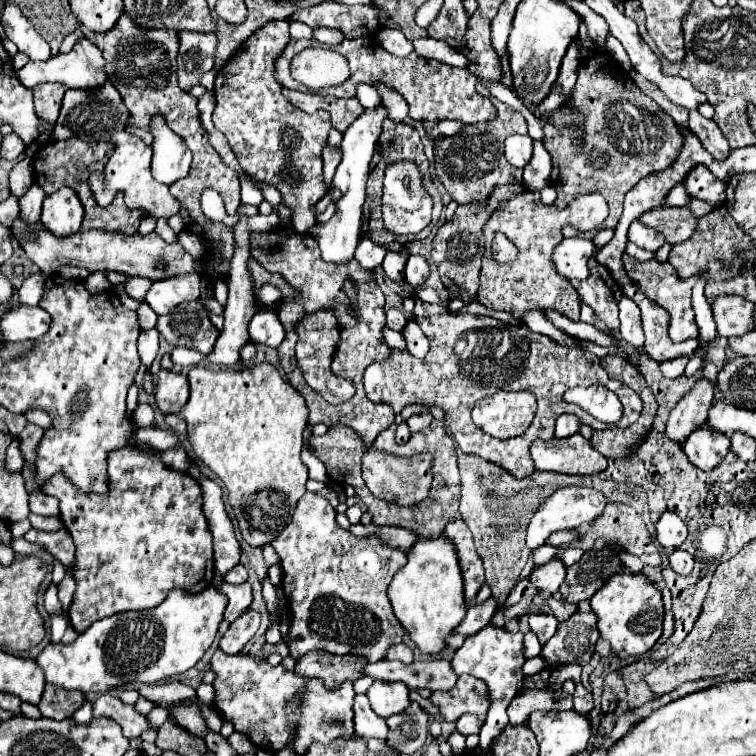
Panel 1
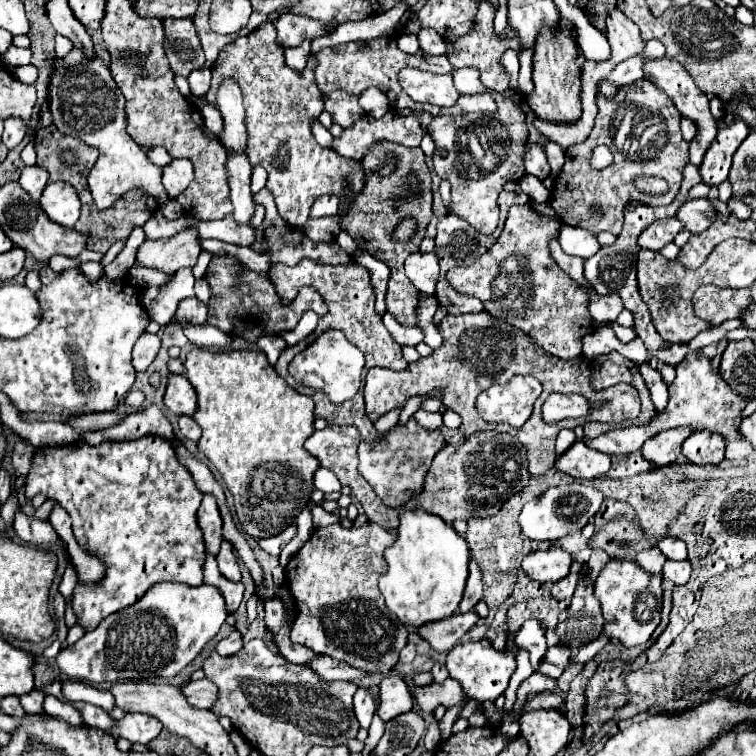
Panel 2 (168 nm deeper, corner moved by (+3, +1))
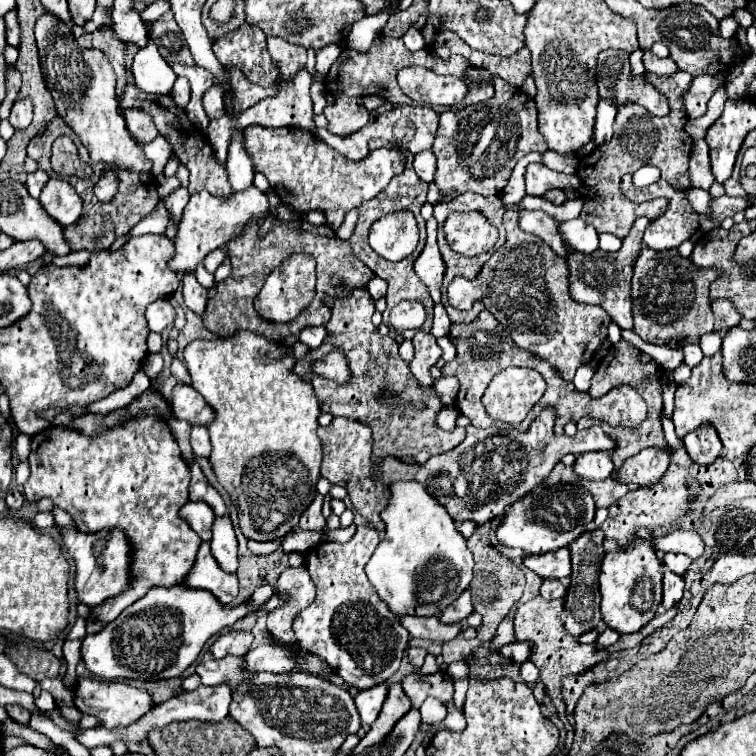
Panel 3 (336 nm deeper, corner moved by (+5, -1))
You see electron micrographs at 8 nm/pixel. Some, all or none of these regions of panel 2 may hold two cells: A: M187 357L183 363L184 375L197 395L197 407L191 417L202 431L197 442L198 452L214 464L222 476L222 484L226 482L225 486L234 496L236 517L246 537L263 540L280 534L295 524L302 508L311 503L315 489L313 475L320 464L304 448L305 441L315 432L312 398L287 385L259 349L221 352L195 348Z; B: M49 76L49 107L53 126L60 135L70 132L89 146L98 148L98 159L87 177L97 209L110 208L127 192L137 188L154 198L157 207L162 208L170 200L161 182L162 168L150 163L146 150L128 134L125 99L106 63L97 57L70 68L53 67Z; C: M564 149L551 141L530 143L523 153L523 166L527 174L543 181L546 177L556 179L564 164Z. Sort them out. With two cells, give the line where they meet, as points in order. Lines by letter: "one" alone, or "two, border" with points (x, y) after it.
A: one
B: one
C: two, border (541, 143), (550, 169), (550, 175)

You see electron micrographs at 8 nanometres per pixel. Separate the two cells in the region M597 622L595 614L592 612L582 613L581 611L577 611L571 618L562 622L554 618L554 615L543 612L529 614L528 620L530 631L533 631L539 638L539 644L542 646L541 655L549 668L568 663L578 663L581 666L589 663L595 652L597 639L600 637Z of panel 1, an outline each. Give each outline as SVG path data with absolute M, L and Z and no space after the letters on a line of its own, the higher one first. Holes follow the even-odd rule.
M577 611L571 618L558 623L555 635L542 646L541 655L547 667L578 663L586 665L595 652L600 637L597 617L592 612Z
M543 612L529 614L528 624L530 625L530 631L537 635L541 646L545 646L545 643L555 635L558 623L559 621L554 618L554 615L544 614Z

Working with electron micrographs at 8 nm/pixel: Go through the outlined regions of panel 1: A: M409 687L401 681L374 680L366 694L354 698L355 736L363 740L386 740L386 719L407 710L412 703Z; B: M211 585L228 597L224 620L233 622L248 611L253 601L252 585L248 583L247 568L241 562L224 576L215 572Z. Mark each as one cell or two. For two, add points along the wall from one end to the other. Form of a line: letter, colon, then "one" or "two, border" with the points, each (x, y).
A: two, border (366, 693), (370, 706), (385, 720)
B: two, border (224, 576), (228, 582), (233, 584), (247, 582)

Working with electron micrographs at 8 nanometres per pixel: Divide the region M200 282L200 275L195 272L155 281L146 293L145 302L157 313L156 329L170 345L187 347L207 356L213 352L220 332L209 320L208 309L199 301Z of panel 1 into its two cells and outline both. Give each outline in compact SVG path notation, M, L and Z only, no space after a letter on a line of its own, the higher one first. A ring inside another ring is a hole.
M183 274L155 281L146 293L147 304L158 316L167 315L182 303L199 300L200 275Z
M199 300L182 303L167 315L158 316L156 329L170 345L187 347L205 356L213 352L220 334L209 320L208 309Z

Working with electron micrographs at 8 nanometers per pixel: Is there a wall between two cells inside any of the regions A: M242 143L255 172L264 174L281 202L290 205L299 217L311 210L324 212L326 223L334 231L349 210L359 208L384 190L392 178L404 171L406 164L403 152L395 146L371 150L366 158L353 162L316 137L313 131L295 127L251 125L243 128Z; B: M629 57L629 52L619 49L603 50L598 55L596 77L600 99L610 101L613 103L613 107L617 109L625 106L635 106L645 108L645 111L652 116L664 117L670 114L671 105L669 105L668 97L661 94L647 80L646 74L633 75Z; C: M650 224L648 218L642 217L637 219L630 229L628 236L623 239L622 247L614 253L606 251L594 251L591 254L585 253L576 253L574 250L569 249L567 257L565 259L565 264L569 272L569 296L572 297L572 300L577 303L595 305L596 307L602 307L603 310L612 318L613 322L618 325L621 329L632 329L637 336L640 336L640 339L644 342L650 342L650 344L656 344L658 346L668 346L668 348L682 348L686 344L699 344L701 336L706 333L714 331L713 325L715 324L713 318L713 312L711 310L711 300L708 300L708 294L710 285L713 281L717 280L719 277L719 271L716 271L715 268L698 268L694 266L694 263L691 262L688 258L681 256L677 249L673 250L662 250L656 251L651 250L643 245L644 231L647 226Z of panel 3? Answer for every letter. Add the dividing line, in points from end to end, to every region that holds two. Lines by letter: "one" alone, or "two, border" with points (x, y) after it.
A: one
B: one
C: two, border (644, 246), (633, 262), (630, 279), (632, 328)

